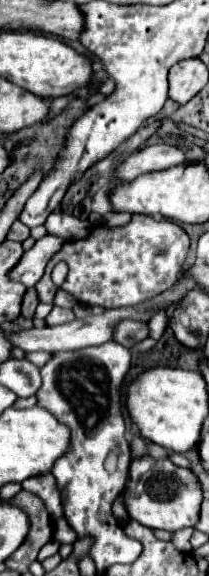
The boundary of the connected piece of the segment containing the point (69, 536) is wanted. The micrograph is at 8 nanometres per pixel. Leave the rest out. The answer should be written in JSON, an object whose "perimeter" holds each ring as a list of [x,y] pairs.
{"perimeter":[[[59,518],[59,520],[55,522],[55,540],[59,540],[61,544],[63,544],[63,542],[73,544],[73,542],[75,542],[75,538],[77,538],[75,530],[67,524],[67,520],[65,520],[65,518]]]}

